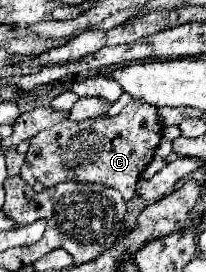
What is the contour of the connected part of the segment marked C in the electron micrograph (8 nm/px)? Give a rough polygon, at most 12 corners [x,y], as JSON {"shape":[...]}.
{"shape":[[136,99],[30,139],[34,191],[100,183],[130,201],[162,137]]}

